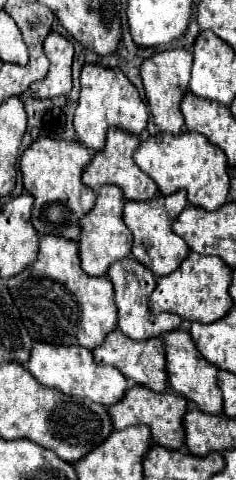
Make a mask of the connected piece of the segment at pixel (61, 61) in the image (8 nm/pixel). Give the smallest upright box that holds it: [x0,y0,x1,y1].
[31,31,73,99]

